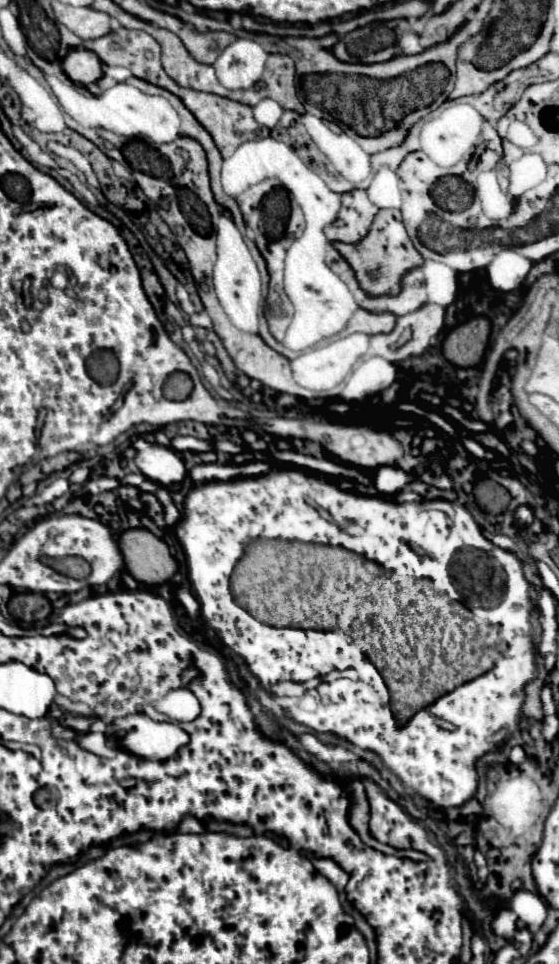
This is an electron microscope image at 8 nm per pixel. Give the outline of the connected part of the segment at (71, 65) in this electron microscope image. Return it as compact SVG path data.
M86 48L68 50L66 58L62 60L62 68L64 68L66 76L80 86L88 86L88 84L96 82L102 76L100 66L102 66L100 58Z

